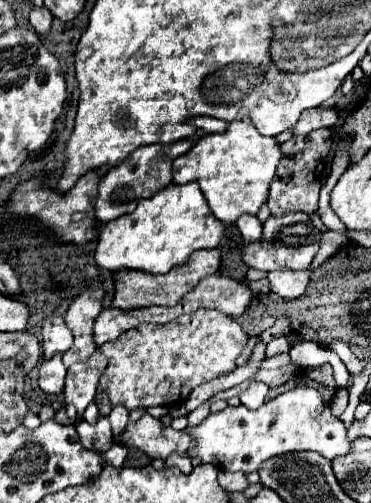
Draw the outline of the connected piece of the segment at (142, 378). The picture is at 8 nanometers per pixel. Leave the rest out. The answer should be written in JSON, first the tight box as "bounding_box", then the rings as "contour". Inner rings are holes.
{"bounding_box":[99,309,247,411],"contour":[[[199,309],[165,325],[139,325],[121,333],[115,341],[101,345],[101,353],[109,357],[109,365],[101,375],[99,391],[109,395],[113,407],[123,403],[129,411],[139,405],[165,405],[175,409],[183,405],[195,387],[229,373],[245,349],[247,339],[235,319],[215,309]]]}

